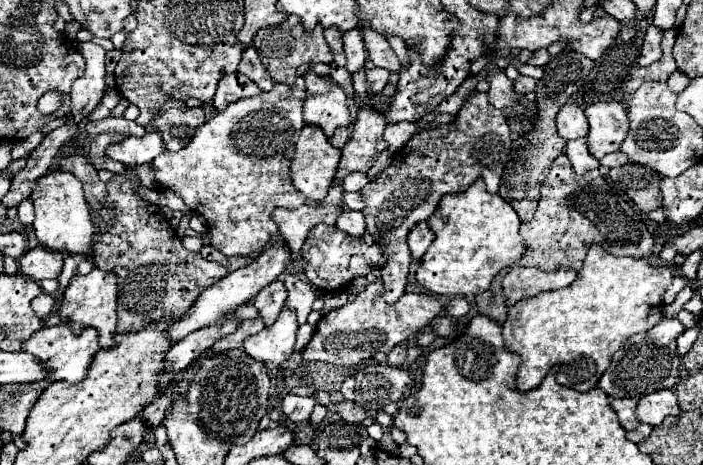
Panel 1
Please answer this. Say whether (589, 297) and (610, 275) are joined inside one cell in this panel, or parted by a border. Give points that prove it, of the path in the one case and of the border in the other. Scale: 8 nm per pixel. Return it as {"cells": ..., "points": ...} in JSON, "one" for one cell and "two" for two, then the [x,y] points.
{"cells":"one","points":[[595,301]]}

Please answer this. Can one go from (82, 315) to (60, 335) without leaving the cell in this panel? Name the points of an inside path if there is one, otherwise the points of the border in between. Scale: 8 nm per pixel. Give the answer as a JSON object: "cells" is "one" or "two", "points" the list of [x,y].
{"cells":"two","points":[[69,324],[77,334],[80,334],[84,327],[93,327],[99,335],[101,348]]}

